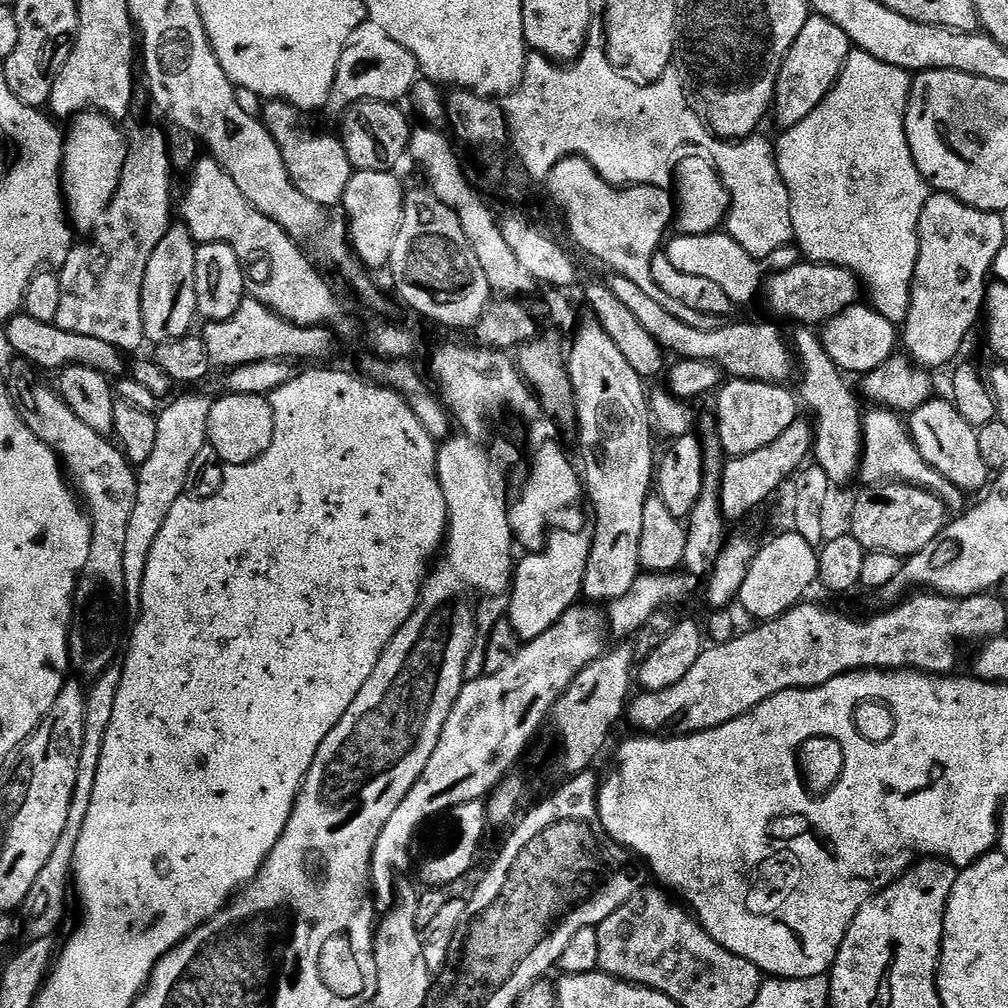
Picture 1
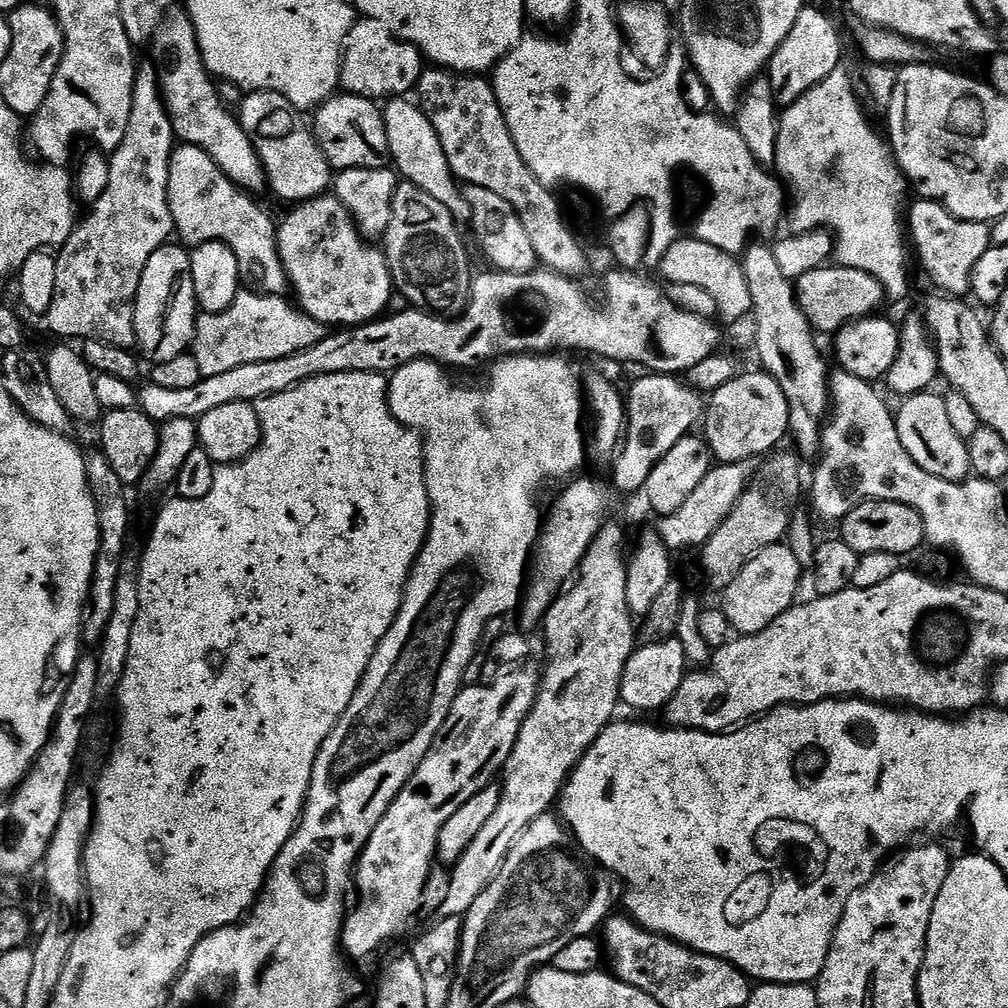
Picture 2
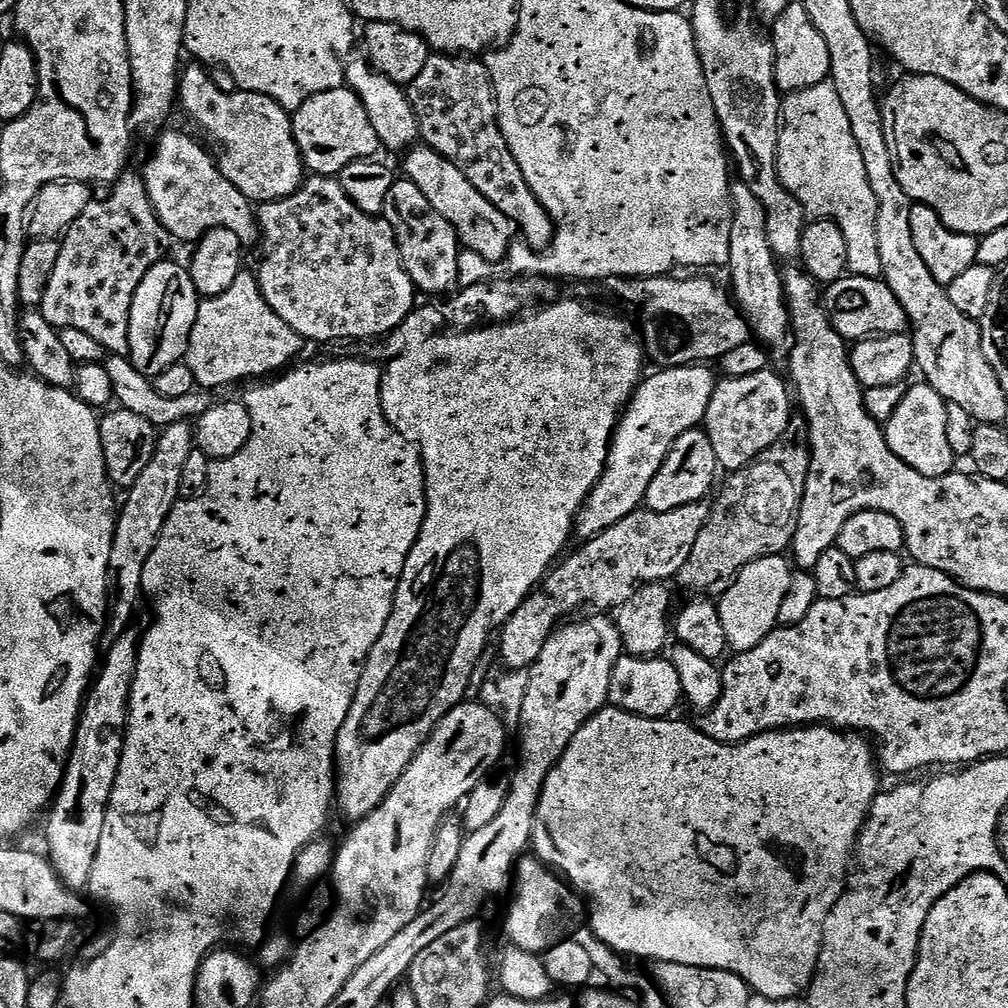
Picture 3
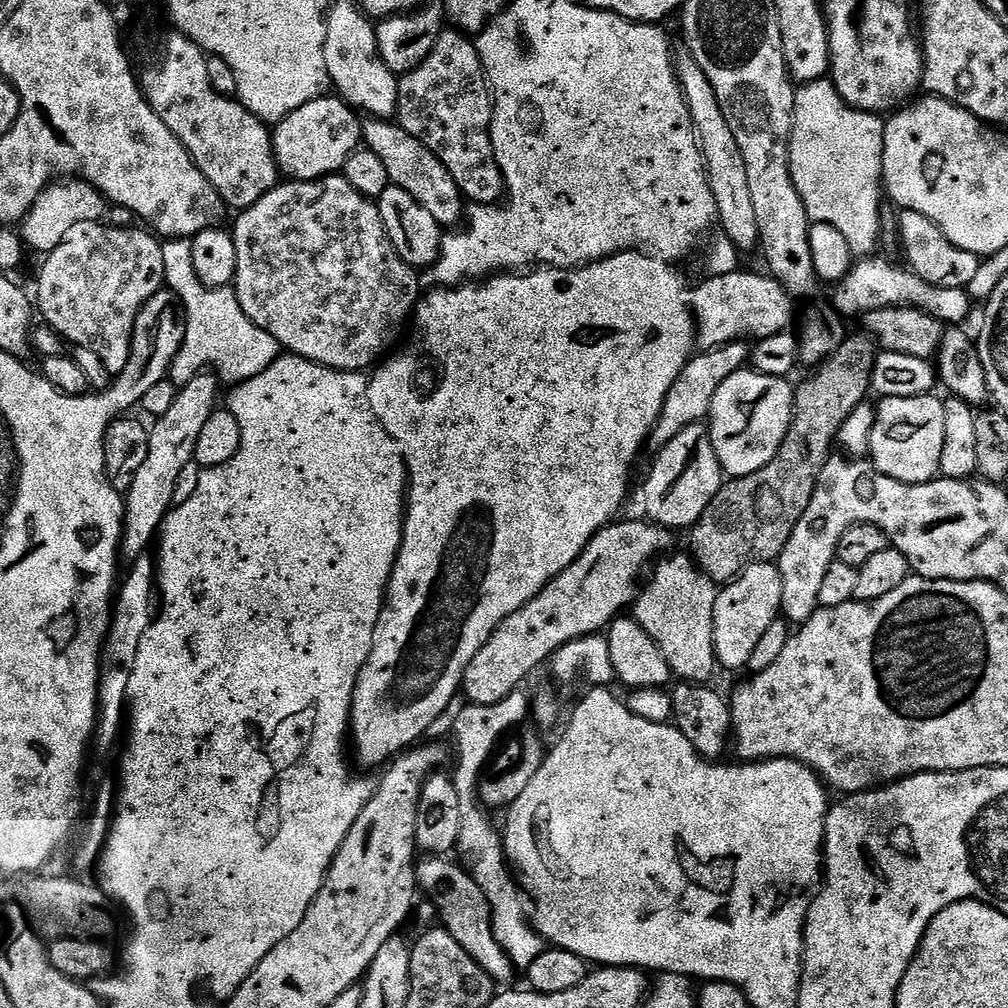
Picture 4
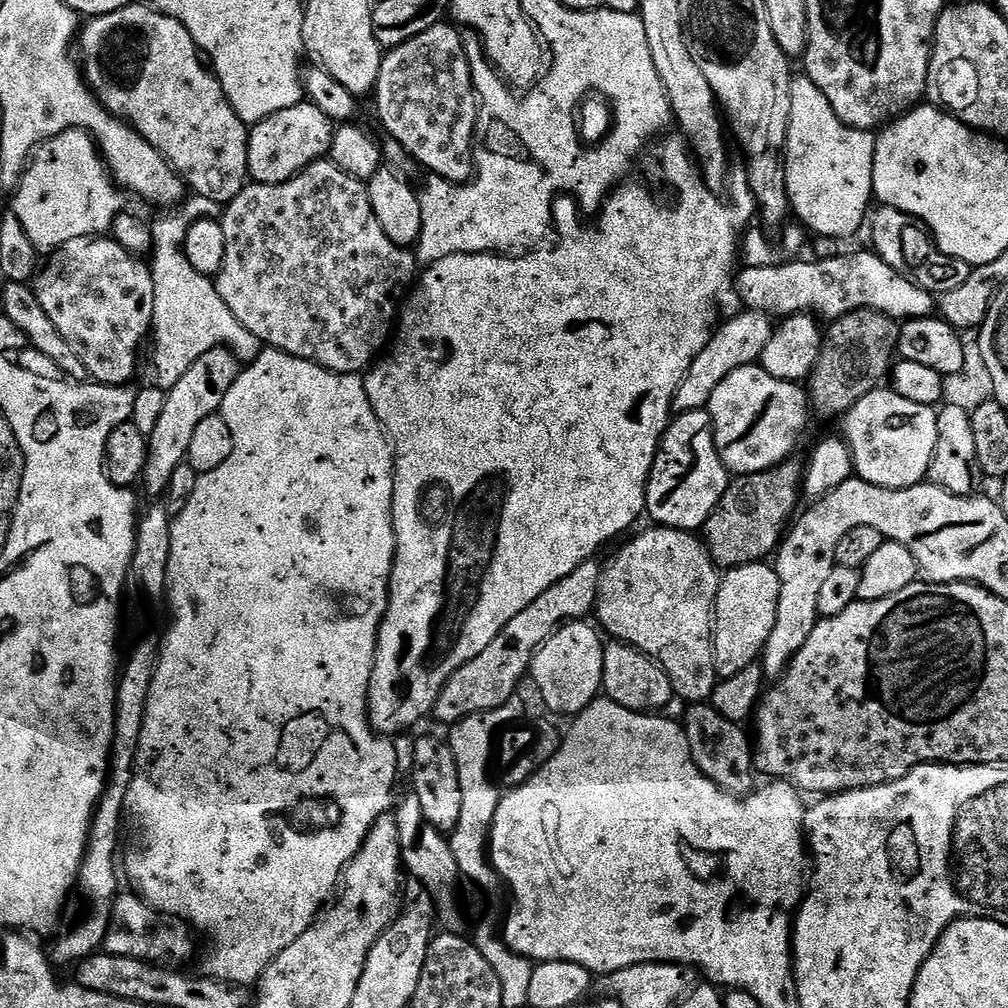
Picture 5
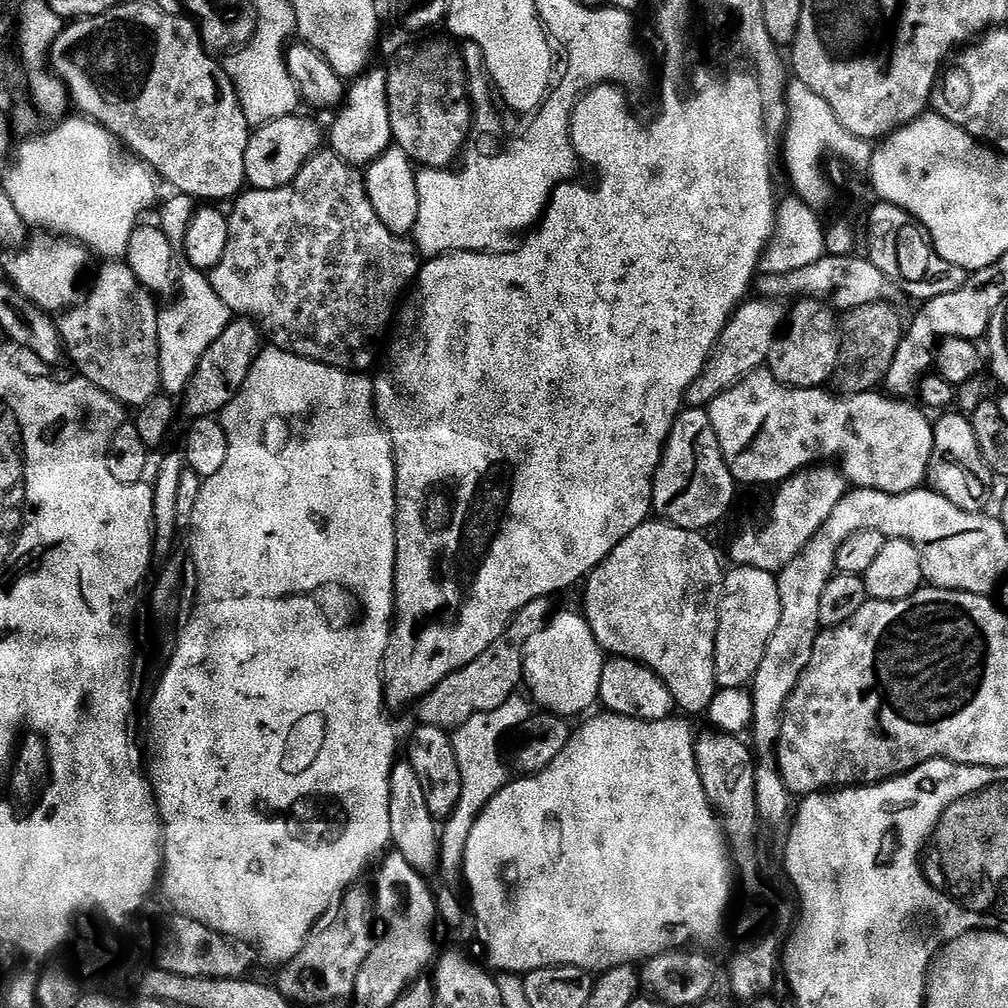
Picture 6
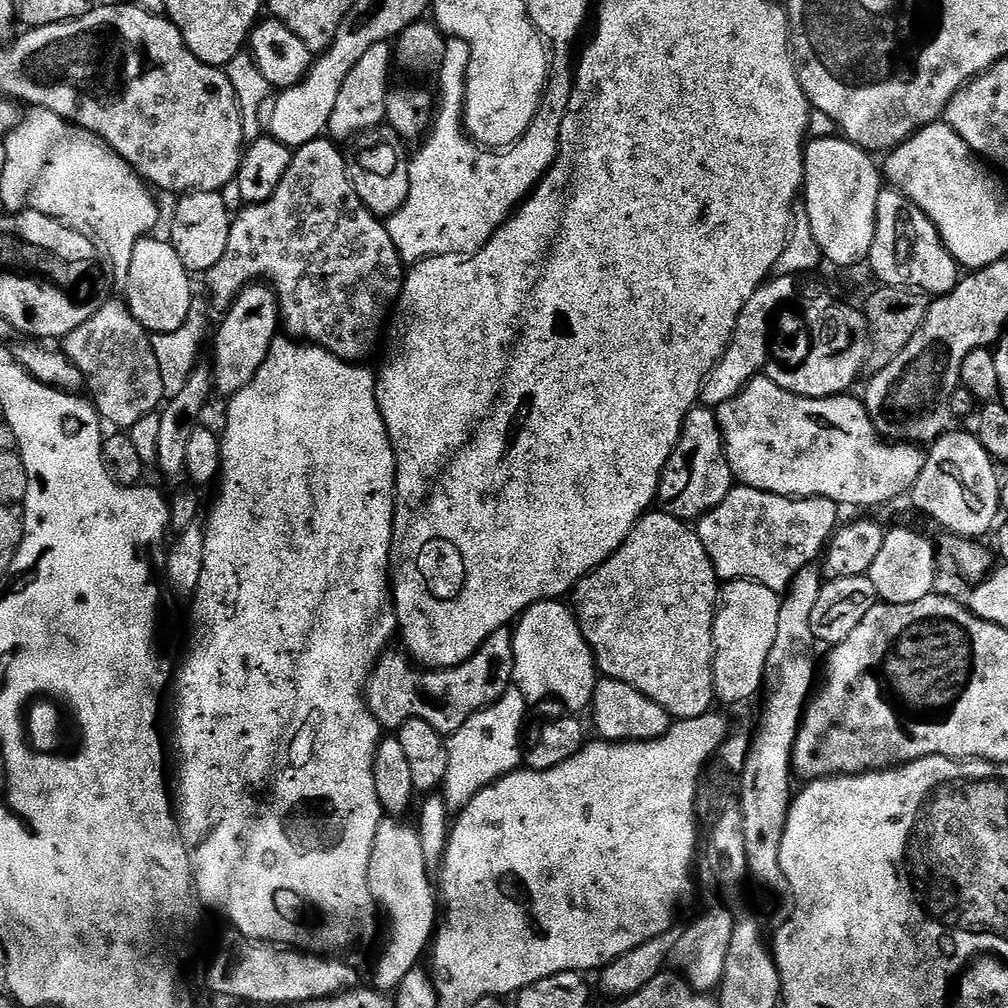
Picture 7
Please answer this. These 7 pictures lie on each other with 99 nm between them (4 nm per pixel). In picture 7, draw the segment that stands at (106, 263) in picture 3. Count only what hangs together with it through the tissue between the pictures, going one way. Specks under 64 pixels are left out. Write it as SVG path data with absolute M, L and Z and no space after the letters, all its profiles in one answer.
M109 298L100 307L98 314L69 334L63 337L63 351L68 358L84 373L85 377L96 386L94 407L105 421L113 424L113 429L129 430L136 422L147 415L155 413L165 403L162 370L159 369L158 358L155 354L153 337L140 325L134 314L128 309L123 299Z

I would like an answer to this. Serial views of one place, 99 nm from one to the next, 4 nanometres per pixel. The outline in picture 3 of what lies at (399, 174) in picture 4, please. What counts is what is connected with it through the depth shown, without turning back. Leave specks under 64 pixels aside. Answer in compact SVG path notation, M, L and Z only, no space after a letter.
M413 147L404 158L403 179L414 182L414 186L418 186L418 190L422 190L426 202L430 202L430 206L434 206L434 210L438 210L438 214L442 214L442 218L446 218L446 222L450 222L461 245L467 251L487 260L503 261L507 257L508 249L514 243L512 220L506 218L506 214L502 214L502 210L498 210L498 206L494 206L494 202L486 202L486 198L482 198L482 194L478 194L478 190L474 190L474 182L470 182L470 178L466 178L466 174L462 174L462 170L458 170L458 166L454 166L449 160L442 158L442 154L438 154L433 148Z

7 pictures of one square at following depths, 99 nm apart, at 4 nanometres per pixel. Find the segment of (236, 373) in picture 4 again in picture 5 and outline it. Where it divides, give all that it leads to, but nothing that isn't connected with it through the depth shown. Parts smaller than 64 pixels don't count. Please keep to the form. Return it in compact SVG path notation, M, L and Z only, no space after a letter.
M191 195L177 208L151 223L152 246L150 267L154 278L154 318L152 319L152 338L156 340L154 350L155 385L165 391L174 388L190 367L206 354L206 351L225 347L241 362L251 362L260 355L260 339L226 306L218 294L215 283L194 269L185 254L186 235L190 226L198 220L220 220L225 205L205 196Z

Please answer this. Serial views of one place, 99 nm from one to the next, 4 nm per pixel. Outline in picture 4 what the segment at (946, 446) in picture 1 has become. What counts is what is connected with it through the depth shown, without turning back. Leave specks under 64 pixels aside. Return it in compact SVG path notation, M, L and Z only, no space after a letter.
M936 394L883 398L876 409L874 430L870 434L868 443L870 459L880 472L907 484L924 484L927 480L935 480L941 475L942 438L945 430L944 400L936 397Z

